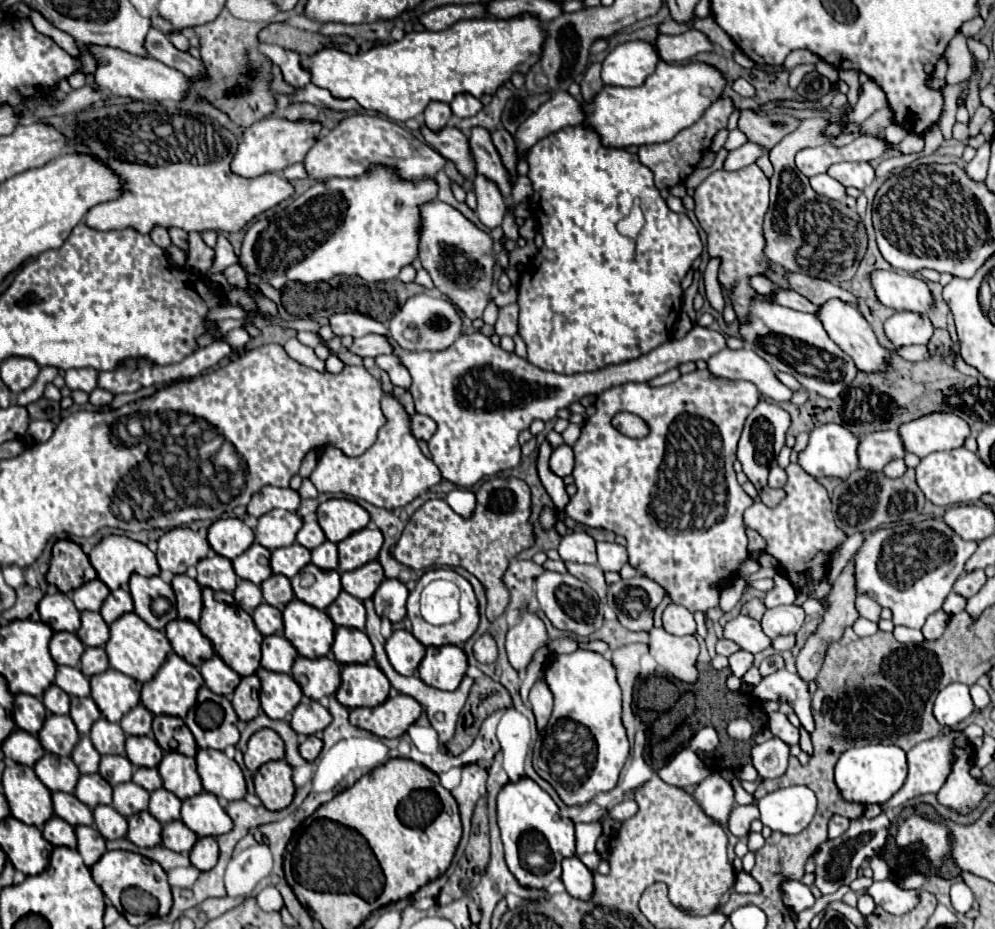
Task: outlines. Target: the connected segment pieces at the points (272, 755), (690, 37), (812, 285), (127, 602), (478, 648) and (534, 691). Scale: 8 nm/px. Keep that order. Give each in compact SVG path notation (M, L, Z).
M269 728L255 732L249 740L249 748L245 752L245 766L251 774L255 774L263 764L271 760L283 760L285 744L281 736Z
M689 30L687 36L675 36L671 42L673 44L659 44L659 38L657 38L659 56L665 62L683 62L693 58L699 52L715 50L715 44L703 32L697 32L697 30Z
M789 274L789 282L795 292L799 292L801 296L805 296L815 304L825 304L831 298L839 298L847 304L857 304L857 298L849 290L843 290L841 286L831 284L827 280L819 280L803 274Z
M115 590L107 596L107 600L101 606L101 616L107 624L113 624L119 616L133 612L133 598L127 590Z
M489 634L481 636L481 638L475 642L473 652L475 652L475 658L477 658L479 662L493 662L493 660L497 658L495 640L493 640Z
M537 680L529 692L529 702L533 708L533 714L537 718L537 728L543 730L551 712L553 712L553 696L551 690L547 688L545 680Z

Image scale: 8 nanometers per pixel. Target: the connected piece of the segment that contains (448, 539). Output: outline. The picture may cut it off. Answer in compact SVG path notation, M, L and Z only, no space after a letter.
M493 478L481 484L481 488L475 492L477 496L477 506L471 514L471 518L463 518L459 514L455 514L451 510L451 506L443 500L427 500L407 522L399 542L393 548L393 556L413 568L413 570L423 570L429 566L461 566L467 572L471 572L485 588L485 596L487 596L487 618L493 622L495 618L499 618L511 596L509 590L503 584L503 574L507 572L509 564L517 558L517 554L525 548L531 548L535 544L535 530L529 522L531 518L531 490L527 486L527 482L519 480L519 478Z

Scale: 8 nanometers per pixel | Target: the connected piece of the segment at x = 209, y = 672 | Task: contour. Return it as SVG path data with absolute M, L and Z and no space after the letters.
M213 656L211 660L205 660L201 664L199 672L205 680L205 686L211 692L215 692L219 696L227 696L227 698L233 694L233 690L241 682L241 676L235 670L231 670L219 656Z

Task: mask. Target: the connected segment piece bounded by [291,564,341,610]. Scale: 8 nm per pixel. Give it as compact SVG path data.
M307 564L305 570L315 576L315 584L309 586L309 588L301 588L299 586L299 574L297 574L291 580L293 590L295 590L295 596L301 602L309 604L309 606L315 606L319 610L327 610L333 604L335 596L339 596L339 592L341 592L339 574L335 570L321 570L315 564Z

